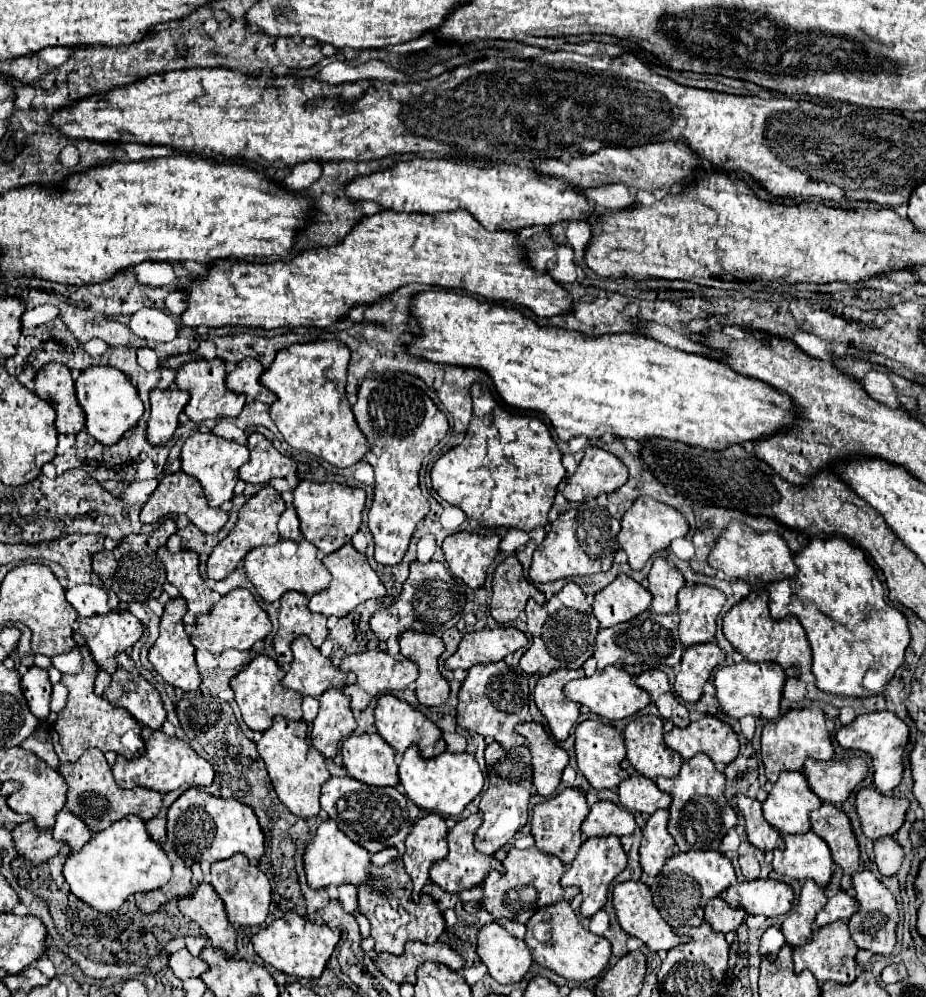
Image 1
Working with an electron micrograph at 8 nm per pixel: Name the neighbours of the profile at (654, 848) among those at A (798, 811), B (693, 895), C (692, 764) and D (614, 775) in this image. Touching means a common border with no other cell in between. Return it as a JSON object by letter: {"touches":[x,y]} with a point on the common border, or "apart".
{"A":"apart","B":{"touches":[665,862]},"C":{"touches":[669,832]},"D":"apart"}

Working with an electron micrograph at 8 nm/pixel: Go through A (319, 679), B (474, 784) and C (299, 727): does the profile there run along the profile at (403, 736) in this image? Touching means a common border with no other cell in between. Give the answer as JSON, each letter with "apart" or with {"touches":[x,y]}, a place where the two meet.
{"A":"apart","B":{"touches":[418,752]},"C":"apart"}

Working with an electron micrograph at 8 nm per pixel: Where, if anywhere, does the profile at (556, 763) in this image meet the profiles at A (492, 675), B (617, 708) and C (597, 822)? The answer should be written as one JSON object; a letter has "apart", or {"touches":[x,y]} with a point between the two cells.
{"A":{"touches":[518,732]},"B":"apart","C":"apart"}

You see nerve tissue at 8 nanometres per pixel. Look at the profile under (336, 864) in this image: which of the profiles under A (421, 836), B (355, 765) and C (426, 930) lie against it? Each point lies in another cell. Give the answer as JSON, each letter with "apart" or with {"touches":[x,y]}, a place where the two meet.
{"A":"apart","B":"apart","C":{"touches":[368,876]}}

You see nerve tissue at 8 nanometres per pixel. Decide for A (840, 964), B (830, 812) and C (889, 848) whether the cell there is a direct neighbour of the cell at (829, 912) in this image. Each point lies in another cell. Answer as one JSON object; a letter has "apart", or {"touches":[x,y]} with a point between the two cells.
{"A":{"touches":[830,922]},"B":{"touches":[840,878]},"C":"apart"}

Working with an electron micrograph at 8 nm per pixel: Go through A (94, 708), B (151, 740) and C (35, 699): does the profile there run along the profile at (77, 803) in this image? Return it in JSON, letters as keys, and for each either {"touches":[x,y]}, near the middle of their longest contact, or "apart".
{"A":{"touches":[84,752]},"B":{"touches":[132,788]},"C":"apart"}

